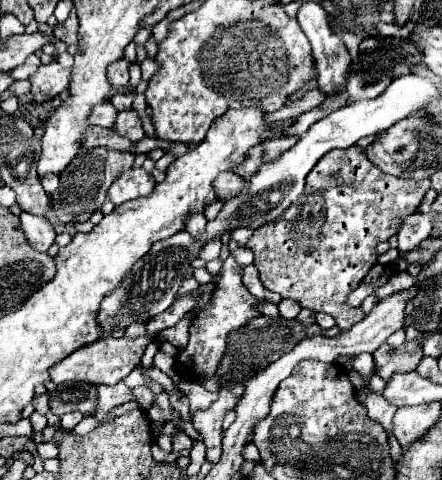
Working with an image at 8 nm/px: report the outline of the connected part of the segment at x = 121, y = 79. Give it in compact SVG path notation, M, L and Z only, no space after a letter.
M125 59L111 63L107 69L107 79L113 87L125 87L129 83L129 63Z

